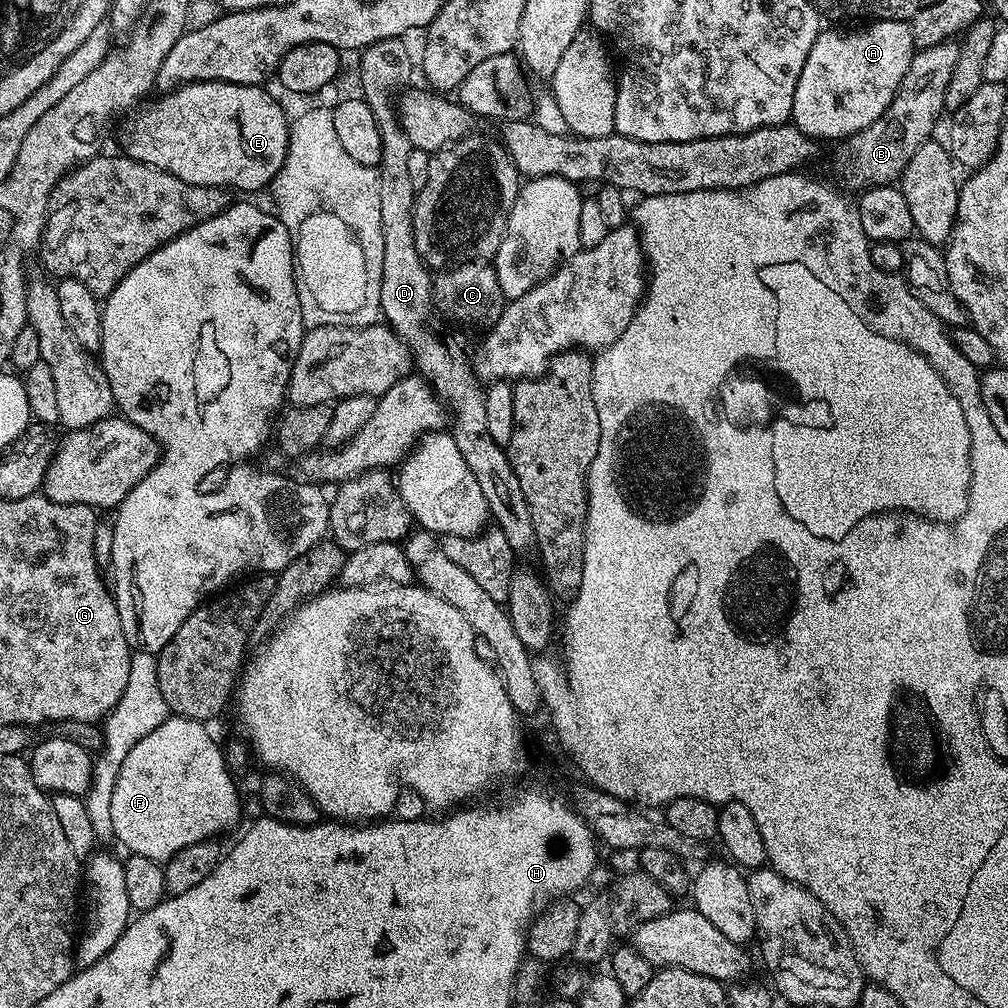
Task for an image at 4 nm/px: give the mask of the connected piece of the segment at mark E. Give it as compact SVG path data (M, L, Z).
M217 80L181 84L178 88L160 94L156 104L141 103L127 117L129 120L120 132L123 151L131 160L140 160L152 168L174 174L174 178L182 178L182 182L194 186L237 188L240 192L267 189L278 170L282 170L288 149L290 120L284 117L283 106L266 89L254 84L231 84Z

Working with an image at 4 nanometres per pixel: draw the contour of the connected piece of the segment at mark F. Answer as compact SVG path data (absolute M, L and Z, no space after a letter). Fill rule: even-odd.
M169 715L158 730L150 730L150 734L126 754L126 762L122 762L122 770L118 770L118 782L114 782L110 819L114 821L116 840L124 843L129 853L163 862L186 846L219 837L219 832L226 831L239 818L240 792L232 781L225 749L220 749L204 728L207 727L201 721Z

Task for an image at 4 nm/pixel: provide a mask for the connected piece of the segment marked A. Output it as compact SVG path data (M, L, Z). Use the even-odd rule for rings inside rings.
M872 20L865 24L868 24L865 28L856 28L853 32L828 32L828 30L822 30L817 34L814 46L810 46L810 54L806 58L806 66L802 66L802 74L798 78L798 86L794 90L794 106L792 107L791 123L802 129L807 136L813 137L817 141L832 140L831 142L839 142L854 135L855 132L861 132L866 126L870 126L884 113L886 106L890 106L894 94L900 88L902 78L906 78L906 70L910 66L914 51L911 27L902 20Z

